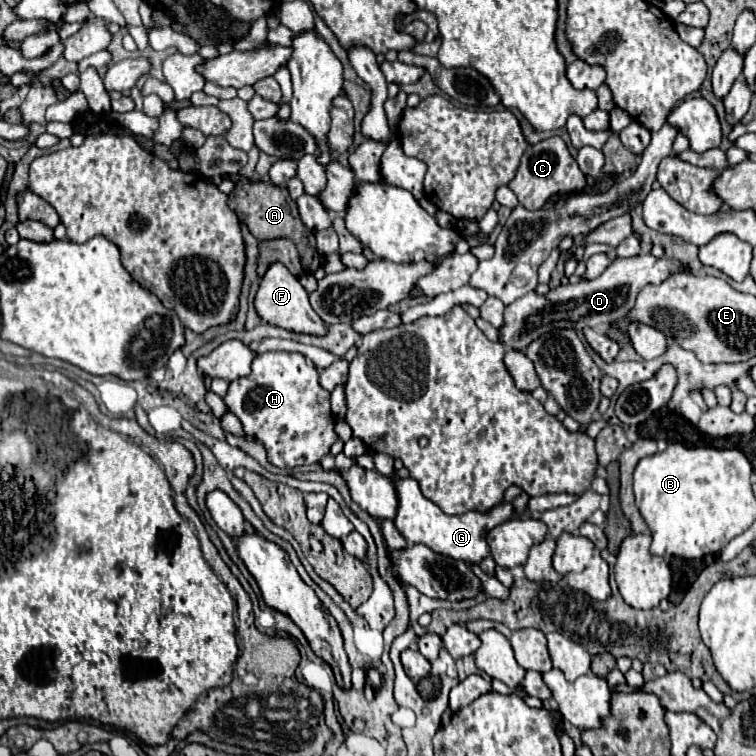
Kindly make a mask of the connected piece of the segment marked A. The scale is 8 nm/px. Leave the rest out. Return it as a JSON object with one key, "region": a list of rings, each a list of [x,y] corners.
{"region":[[[232,176],[232,180],[236,180],[238,186],[236,186],[234,194],[230,194],[230,206],[238,214],[238,218],[242,222],[246,222],[246,226],[250,228],[250,232],[258,240],[290,238],[298,246],[298,252],[302,254],[304,270],[308,274],[314,274],[324,264],[324,256],[316,248],[314,234],[302,224],[300,214],[298,214],[298,206],[290,198],[288,190],[286,188],[278,188],[278,186],[272,186],[272,184],[266,184],[266,182],[250,182],[250,180],[240,178],[240,176]]]}

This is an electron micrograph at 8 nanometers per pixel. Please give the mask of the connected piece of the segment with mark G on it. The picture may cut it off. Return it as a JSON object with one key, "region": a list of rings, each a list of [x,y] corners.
{"region":[[[374,454],[374,464],[376,464],[376,470],[380,474],[388,476],[396,484],[400,504],[398,504],[398,514],[394,518],[394,524],[396,524],[398,532],[406,538],[408,544],[424,544],[424,546],[432,548],[436,554],[450,556],[454,560],[464,560],[466,564],[480,564],[490,554],[490,548],[488,548],[488,542],[486,542],[488,532],[494,526],[502,524],[504,520],[514,516],[514,508],[508,502],[502,504],[502,506],[496,506],[494,510],[490,510],[486,514],[466,512],[466,514],[460,514],[460,516],[446,516],[446,514],[442,514],[442,510],[438,510],[438,506],[434,506],[434,502],[424,498],[418,482],[414,482],[412,478],[398,480],[398,478],[392,476],[394,458],[390,458],[388,454]]]}

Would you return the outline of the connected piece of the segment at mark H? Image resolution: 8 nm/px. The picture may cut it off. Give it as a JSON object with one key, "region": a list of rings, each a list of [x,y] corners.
{"region":[[[258,354],[252,362],[250,376],[230,382],[224,402],[242,422],[246,436],[260,440],[268,452],[270,464],[278,468],[320,462],[338,440],[334,430],[336,420],[330,410],[330,392],[320,386],[316,366],[302,354]]]}

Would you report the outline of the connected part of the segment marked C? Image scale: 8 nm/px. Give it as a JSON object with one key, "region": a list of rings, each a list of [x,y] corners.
{"region":[[[550,136],[534,146],[528,146],[528,150],[524,152],[524,156],[520,160],[516,176],[508,184],[508,188],[516,194],[518,202],[522,206],[526,206],[528,210],[540,210],[550,200],[560,198],[564,194],[578,192],[584,186],[586,186],[586,176],[580,172],[578,162],[570,156],[568,148],[560,136]]]}

